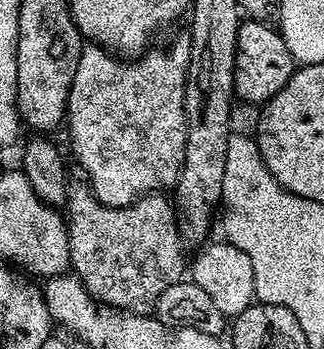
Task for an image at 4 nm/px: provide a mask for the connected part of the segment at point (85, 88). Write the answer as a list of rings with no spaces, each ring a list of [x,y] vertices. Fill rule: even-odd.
[[[182,35],[167,49],[154,48],[147,48],[145,53],[133,59],[123,59],[101,45],[86,43],[80,63],[76,63],[76,79],[72,79],[66,104],[70,149],[94,188],[91,189],[93,196],[108,207],[123,208],[146,194],[169,190],[177,184],[185,163],[185,87],[189,75],[190,39]]]

